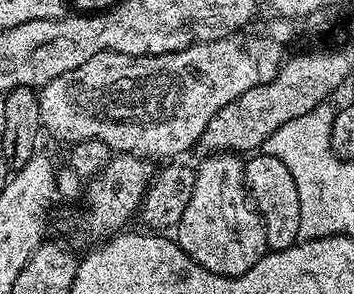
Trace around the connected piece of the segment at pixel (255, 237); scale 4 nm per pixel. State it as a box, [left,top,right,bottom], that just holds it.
[177,162,269,278]

